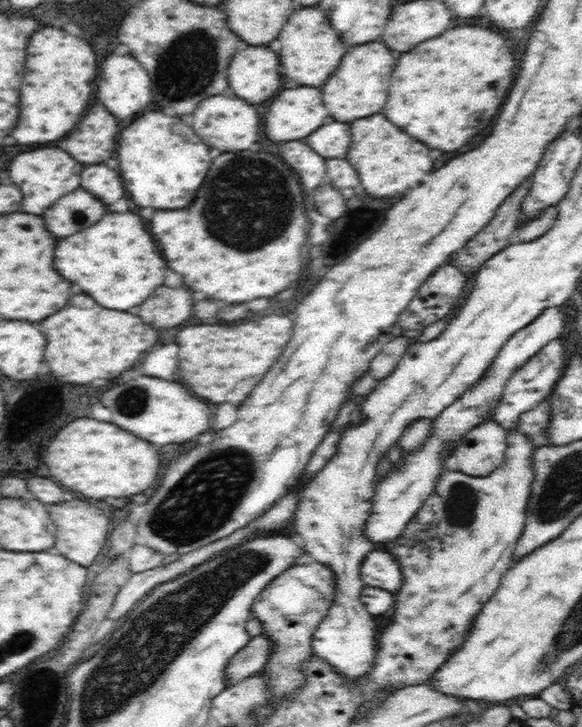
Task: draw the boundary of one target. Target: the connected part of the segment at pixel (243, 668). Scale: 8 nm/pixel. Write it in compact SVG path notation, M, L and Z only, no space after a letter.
M263 634L252 637L244 648L233 654L225 666L225 685L230 687L240 680L260 673L267 663L273 642Z

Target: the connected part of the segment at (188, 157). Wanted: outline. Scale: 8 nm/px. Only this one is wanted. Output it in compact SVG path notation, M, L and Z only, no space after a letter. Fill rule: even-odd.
M160 110L142 114L120 132L118 160L120 176L130 198L138 206L152 206L156 210L176 210L188 206L212 164L210 148L202 142L202 138L196 136L182 118L166 116Z

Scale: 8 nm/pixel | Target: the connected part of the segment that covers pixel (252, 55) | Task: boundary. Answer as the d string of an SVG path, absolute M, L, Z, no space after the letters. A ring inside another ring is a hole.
M248 46L246 50L238 52L232 57L228 66L228 82L236 96L248 102L262 102L270 96L276 96L278 88L282 86L282 74L276 70L280 66L278 54L272 52L268 46Z

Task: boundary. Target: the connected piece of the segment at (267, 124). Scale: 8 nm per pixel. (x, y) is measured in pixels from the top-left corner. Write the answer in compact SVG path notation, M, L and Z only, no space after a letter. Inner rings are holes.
M300 86L300 88L282 90L272 100L272 104L268 106L268 112L264 114L264 130L266 130L268 138L274 142L290 142L290 140L300 140L300 138L312 134L316 128L320 128L328 120L332 120L332 118L328 118L328 110L324 106L320 88Z

